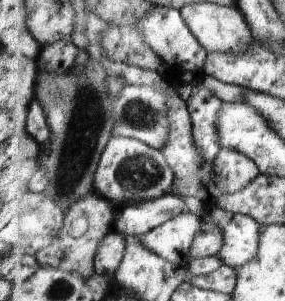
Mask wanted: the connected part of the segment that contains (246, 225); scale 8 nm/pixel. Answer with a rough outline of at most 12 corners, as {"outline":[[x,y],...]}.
{"outline":[[233,214],[224,226],[223,265],[256,260],[261,225]]}

